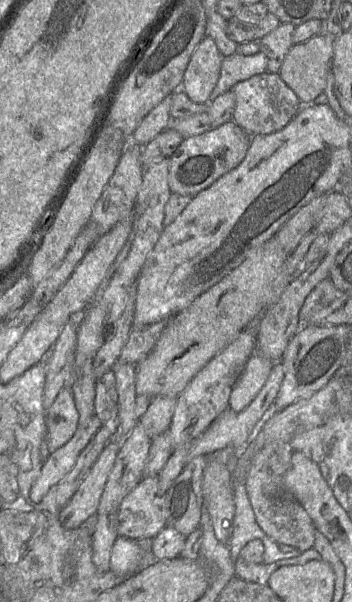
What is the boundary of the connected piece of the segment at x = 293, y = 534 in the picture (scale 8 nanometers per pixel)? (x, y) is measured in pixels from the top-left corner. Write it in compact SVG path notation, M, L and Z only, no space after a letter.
M273 442L264 446L252 460L245 478L245 488L261 530L274 542L304 552L313 547L316 529L303 506L282 490L282 478L290 467L292 453L289 443Z

